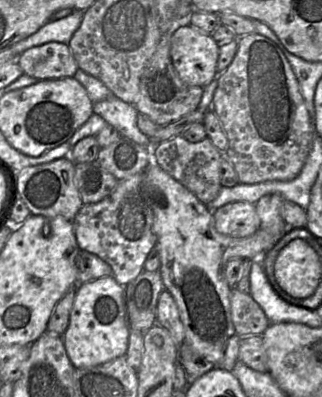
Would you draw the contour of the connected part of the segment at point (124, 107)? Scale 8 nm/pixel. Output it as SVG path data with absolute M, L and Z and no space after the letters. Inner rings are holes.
M116 96L94 103L93 112L100 115L107 124L115 127L121 137L128 138L151 150L157 144L137 126L138 110Z

